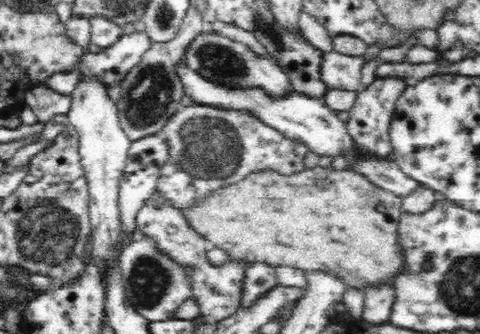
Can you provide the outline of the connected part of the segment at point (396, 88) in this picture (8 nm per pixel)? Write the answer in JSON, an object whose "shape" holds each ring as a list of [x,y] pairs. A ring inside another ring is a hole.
{"shape":[[[374,78],[374,81],[357,92],[355,104],[349,111],[350,119],[345,122],[346,131],[351,137],[353,151],[357,159],[373,159],[373,161],[388,161],[392,155],[392,142],[389,127],[398,96],[406,84],[396,78]]]}

